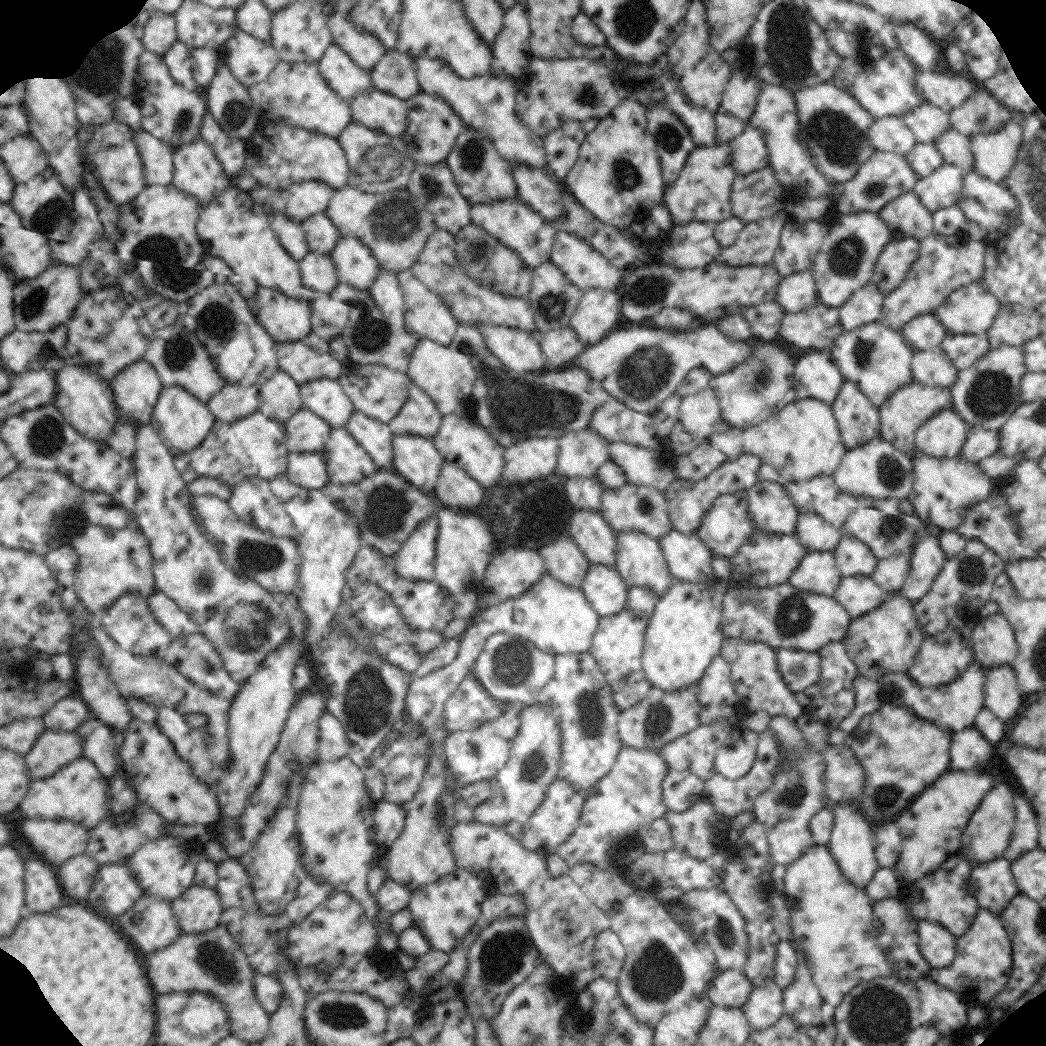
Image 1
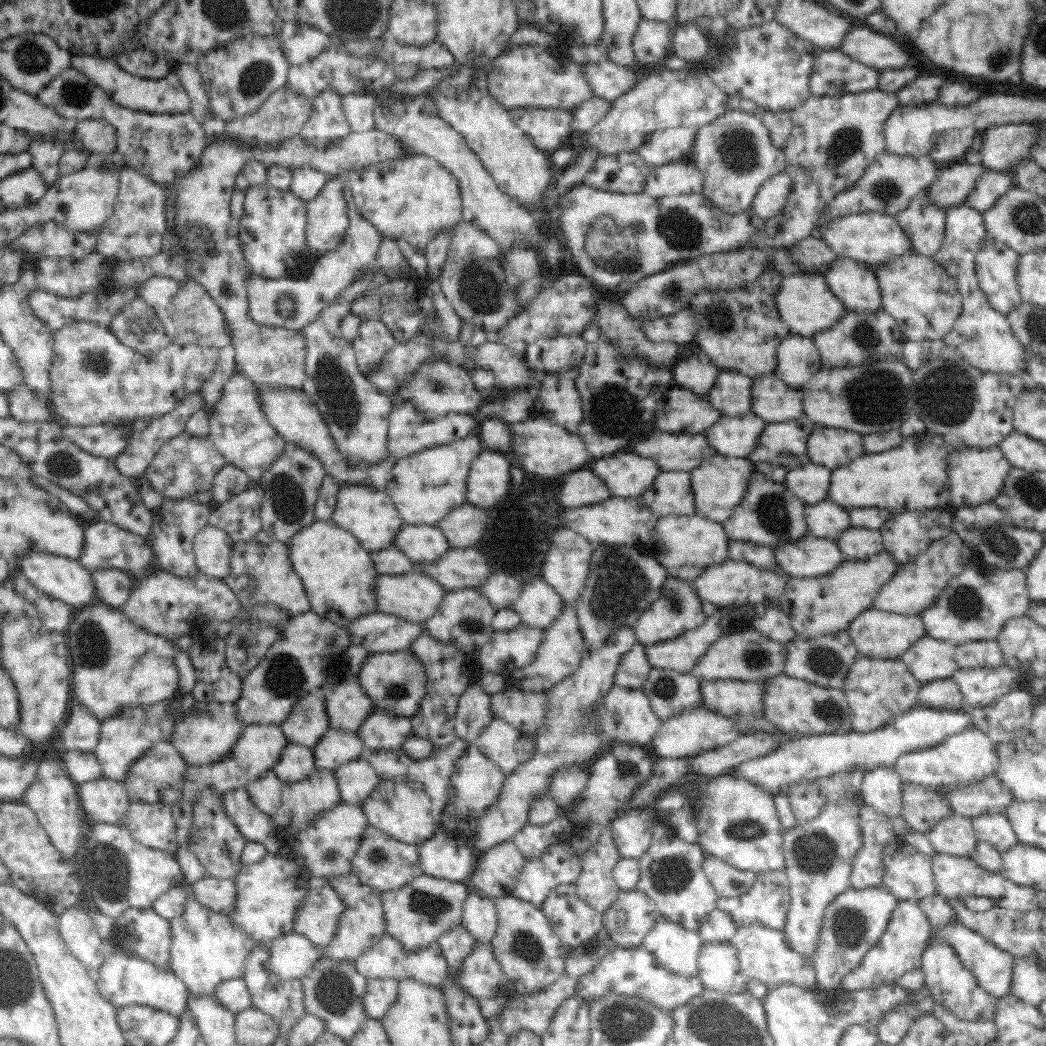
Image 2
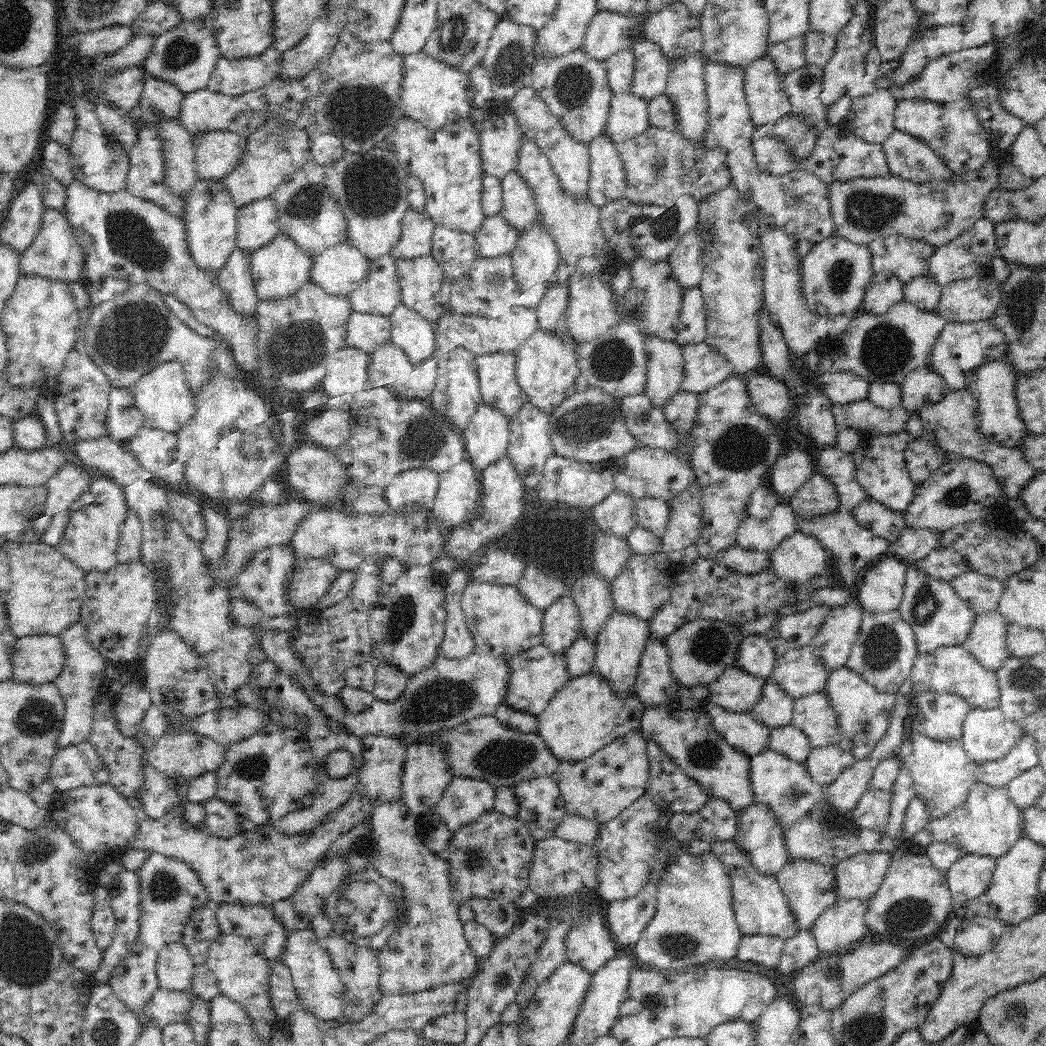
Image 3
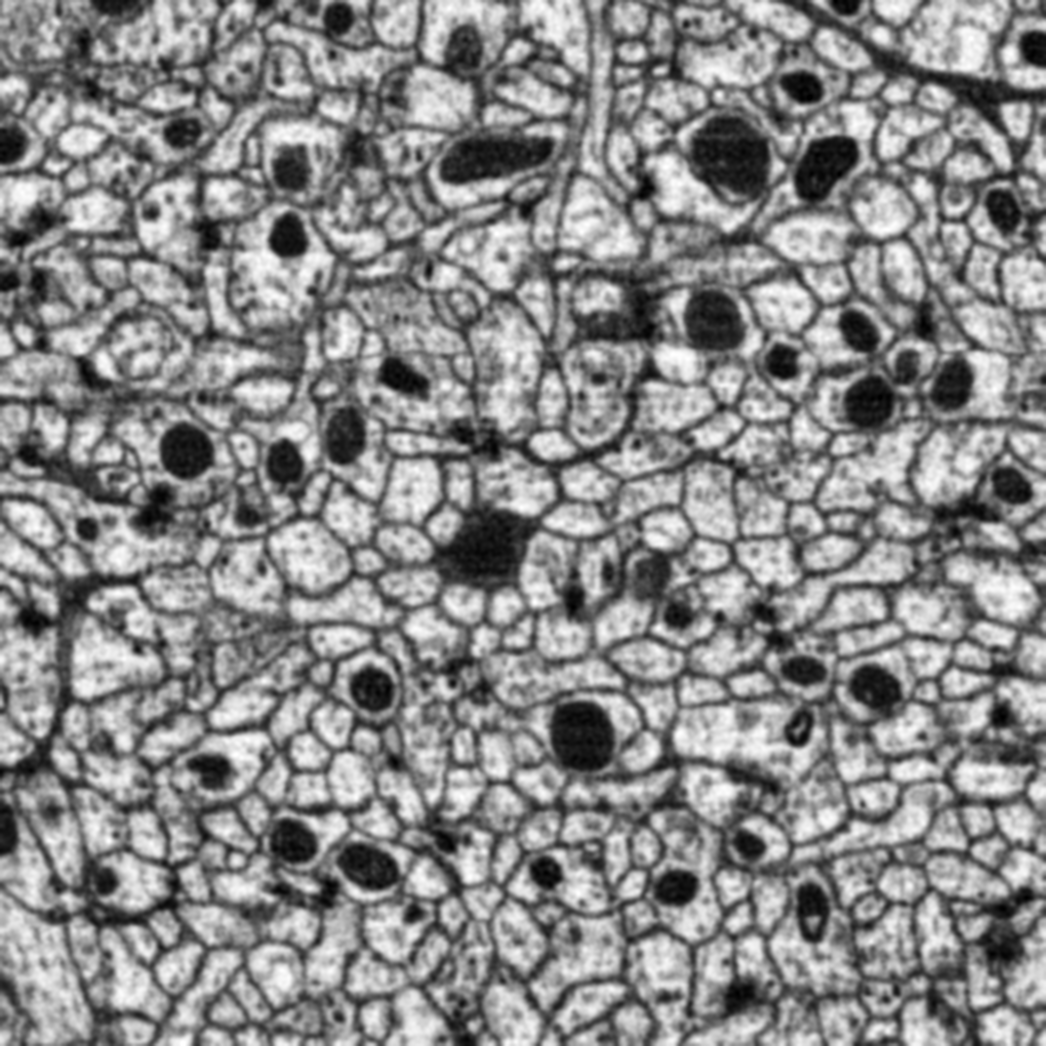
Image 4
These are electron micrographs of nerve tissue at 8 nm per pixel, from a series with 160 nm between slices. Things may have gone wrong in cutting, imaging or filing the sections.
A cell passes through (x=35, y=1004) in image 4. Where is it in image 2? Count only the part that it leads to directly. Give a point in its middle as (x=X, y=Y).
(x=88, y=1025)

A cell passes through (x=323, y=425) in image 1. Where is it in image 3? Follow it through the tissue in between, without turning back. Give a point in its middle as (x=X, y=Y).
(x=368, y=332)

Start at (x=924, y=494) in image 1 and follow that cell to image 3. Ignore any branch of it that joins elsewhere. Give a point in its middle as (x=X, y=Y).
(x=943, y=774)

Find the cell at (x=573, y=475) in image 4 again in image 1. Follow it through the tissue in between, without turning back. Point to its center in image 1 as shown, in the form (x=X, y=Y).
(x=417, y=458)

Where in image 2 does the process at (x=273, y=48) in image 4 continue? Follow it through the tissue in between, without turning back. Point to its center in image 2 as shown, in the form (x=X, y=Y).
(x=302, y=43)

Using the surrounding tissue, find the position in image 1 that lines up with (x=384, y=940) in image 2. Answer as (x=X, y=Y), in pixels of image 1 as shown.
(x=929, y=379)

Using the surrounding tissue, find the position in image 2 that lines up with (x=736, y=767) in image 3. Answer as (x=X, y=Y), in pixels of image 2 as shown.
(x=263, y=712)

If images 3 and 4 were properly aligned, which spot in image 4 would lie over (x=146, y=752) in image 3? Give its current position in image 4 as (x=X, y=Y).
(x=307, y=123)

